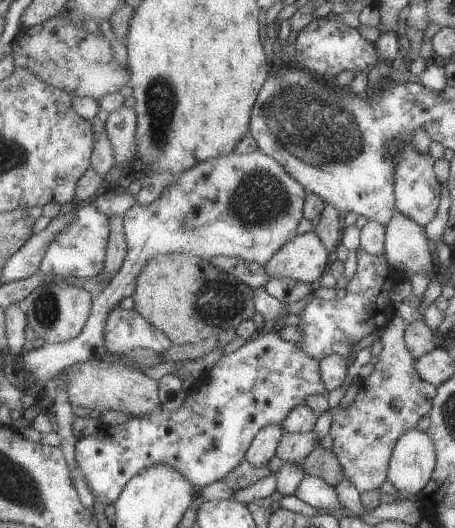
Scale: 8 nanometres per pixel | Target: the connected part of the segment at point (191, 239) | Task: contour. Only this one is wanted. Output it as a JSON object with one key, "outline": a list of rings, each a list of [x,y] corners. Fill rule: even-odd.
{"outline":[[[258,150],[245,155],[229,152],[197,162],[179,174],[150,204],[134,204],[123,212],[123,231],[127,244],[124,260],[109,283],[98,296],[91,299],[90,314],[80,334],[66,342],[42,343],[38,348],[22,352],[16,357],[17,368],[31,383],[41,386],[49,378],[54,379],[59,373],[64,372],[71,364],[101,359],[106,351],[103,334],[107,312],[118,305],[120,300],[135,293],[137,276],[155,254],[188,253],[207,260],[212,257],[234,257],[239,261],[263,266],[285,242],[297,235],[296,225],[303,217],[305,195],[305,188],[284,172],[278,162]]]}

